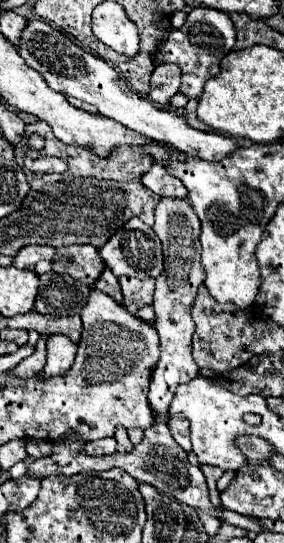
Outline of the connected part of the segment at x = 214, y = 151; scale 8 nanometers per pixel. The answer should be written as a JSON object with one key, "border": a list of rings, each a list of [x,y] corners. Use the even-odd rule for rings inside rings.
{"border":[[[42,20],[28,22],[28,26],[22,32],[22,42],[18,46],[18,52],[24,58],[24,62],[30,68],[34,68],[36,72],[40,72],[44,76],[44,80],[48,82],[48,86],[54,88],[56,92],[74,96],[88,104],[94,104],[102,116],[112,118],[134,132],[146,134],[148,138],[152,138],[156,142],[166,142],[188,156],[202,158],[208,162],[220,162],[220,160],[232,156],[232,152],[238,148],[236,140],[230,136],[222,136],[214,130],[212,132],[194,130],[192,126],[186,124],[186,120],[182,116],[168,112],[168,110],[154,108],[152,102],[146,100],[144,96],[136,94],[108,62],[82,50],[74,42],[70,42],[62,32],[54,30],[50,24],[42,22]]]}

